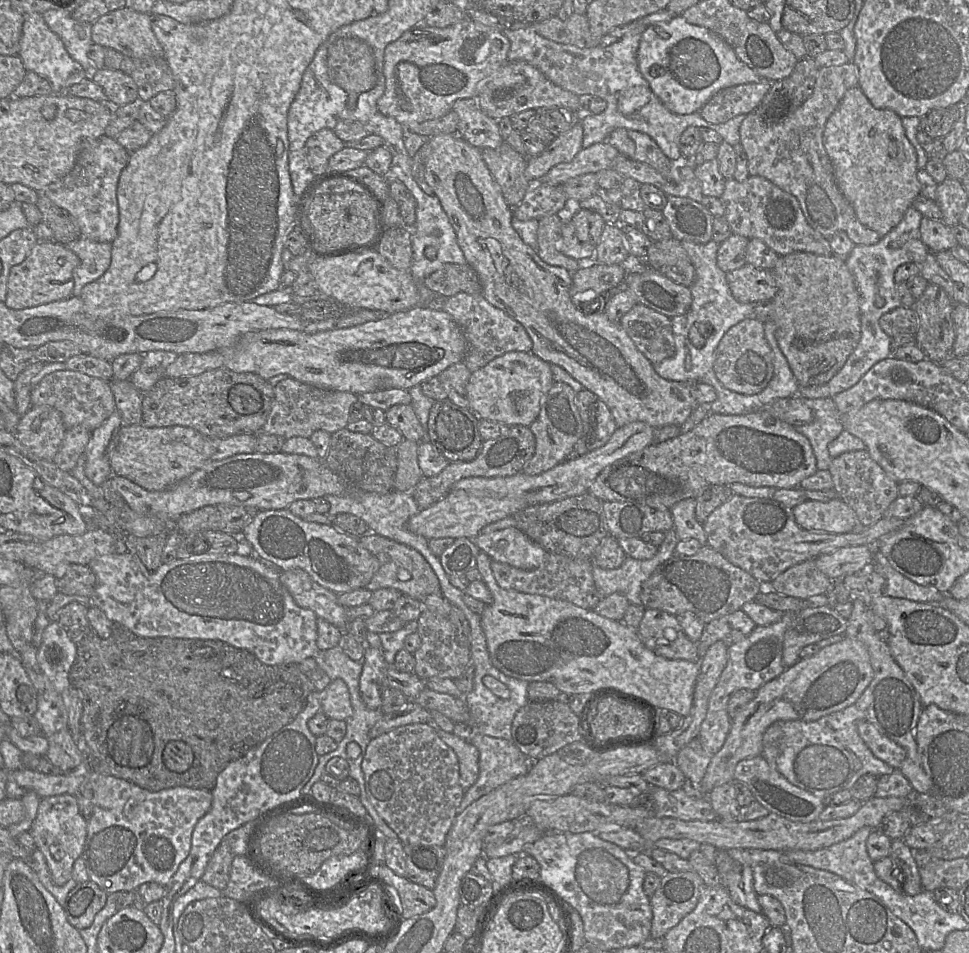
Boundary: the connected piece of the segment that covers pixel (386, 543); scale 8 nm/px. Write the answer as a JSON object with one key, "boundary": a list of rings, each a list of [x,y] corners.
{"boundary":[[[372,532],[359,537],[358,541],[379,562],[379,569],[367,586],[372,591],[380,588],[393,588],[422,603],[427,596],[441,593],[437,575],[417,550]]]}

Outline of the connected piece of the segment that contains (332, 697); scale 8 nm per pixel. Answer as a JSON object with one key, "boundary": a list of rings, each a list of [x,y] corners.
{"boundary":[[[342,679],[331,680],[325,688],[321,711],[330,720],[346,720],[352,716],[350,693]]]}

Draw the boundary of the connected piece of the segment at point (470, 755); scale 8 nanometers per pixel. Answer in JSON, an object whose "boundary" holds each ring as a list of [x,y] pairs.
{"boundary":[[[434,727],[440,738],[455,752],[459,763],[460,785],[467,790],[479,776],[478,749],[471,742],[456,736],[453,732]]]}

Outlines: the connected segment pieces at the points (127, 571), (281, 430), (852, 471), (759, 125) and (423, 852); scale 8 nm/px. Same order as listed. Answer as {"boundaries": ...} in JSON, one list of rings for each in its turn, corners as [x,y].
{"boundaries":[[[[248,548],[228,555],[200,550],[187,558],[162,563],[155,571],[149,571],[135,553],[117,550],[93,559],[88,566],[96,576],[91,604],[101,609],[114,624],[126,627],[138,636],[219,639],[249,650],[267,665],[299,664],[320,653],[317,647],[317,615],[295,603],[281,582],[283,570],[262,561]]],[[[291,377],[279,382],[274,389],[273,408],[262,432],[285,439],[291,437],[310,438],[317,430],[333,434],[345,428],[349,423],[350,410],[358,400],[358,395],[352,392],[326,390]]],[[[866,449],[845,452],[833,458],[828,471],[832,476],[833,490],[855,511],[864,527],[878,522],[889,505],[899,497],[899,483],[871,458]]],[[[853,62],[840,66],[819,69],[812,95],[788,118],[775,125],[767,125],[755,111],[747,114],[740,126],[740,143],[747,155],[750,176],[760,176],[793,195],[808,224],[826,239],[838,231],[843,231],[855,245],[873,245],[881,236],[865,227],[857,218],[853,208],[837,187],[834,169],[823,143],[826,123],[838,108],[847,90],[859,85],[859,70]]],[[[404,845],[407,879],[433,890],[445,858],[443,846]]]]}

